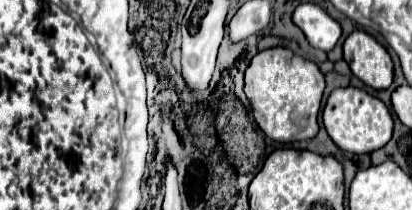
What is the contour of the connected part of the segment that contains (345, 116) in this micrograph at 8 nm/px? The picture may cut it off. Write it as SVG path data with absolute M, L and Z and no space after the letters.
M353 86L335 88L329 94L327 104L323 108L323 124L329 136L333 138L333 142L341 150L347 150L353 154L369 154L373 150L379 150L391 140L391 134L393 134L393 118L387 106L379 98Z

